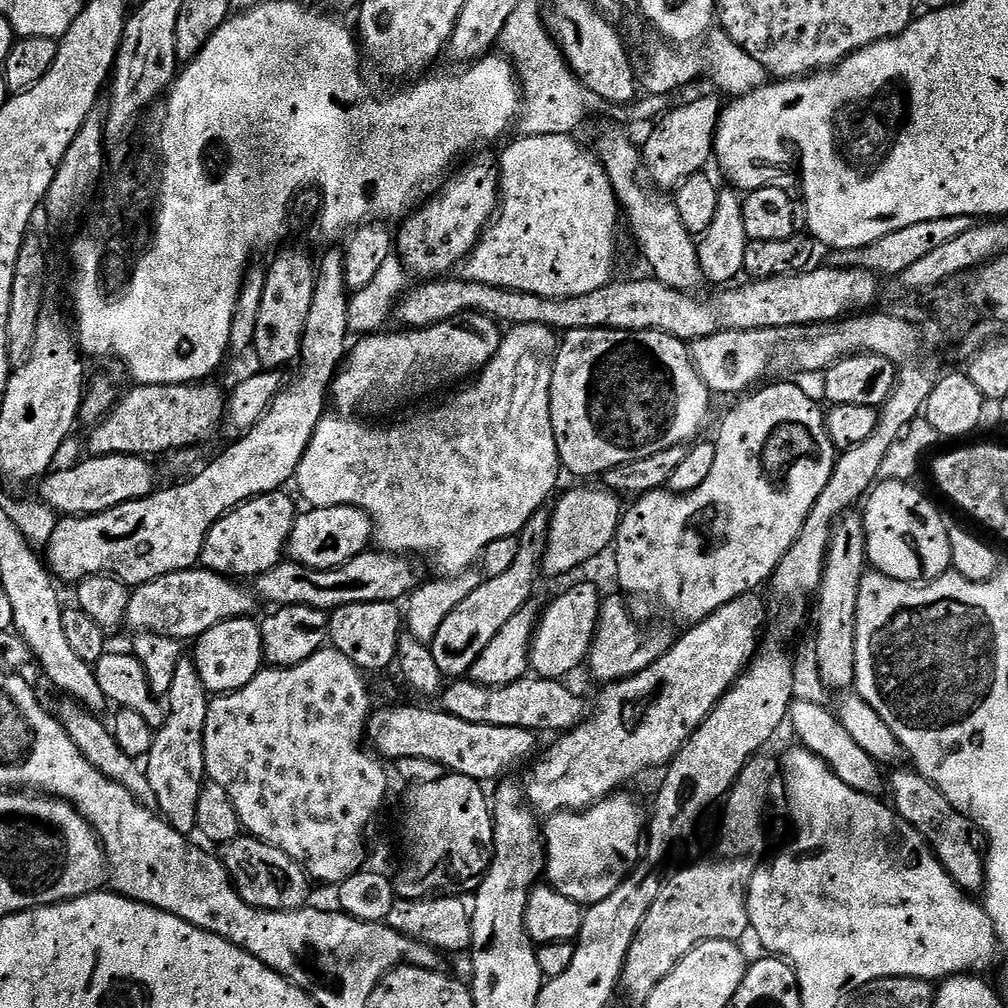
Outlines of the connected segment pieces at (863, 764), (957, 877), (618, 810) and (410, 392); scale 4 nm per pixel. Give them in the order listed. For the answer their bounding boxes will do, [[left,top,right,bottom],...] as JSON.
[[790,699,886,797],[890,770,986,894],[543,794,646,906],[330,312,502,413]]

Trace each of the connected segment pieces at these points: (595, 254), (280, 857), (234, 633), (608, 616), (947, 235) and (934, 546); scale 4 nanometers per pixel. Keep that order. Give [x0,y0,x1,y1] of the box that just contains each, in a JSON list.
[[462,134,622,298],[218,834,310,912],[194,616,264,694],[586,595,674,682],[826,216,978,278],[862,482,952,584]]

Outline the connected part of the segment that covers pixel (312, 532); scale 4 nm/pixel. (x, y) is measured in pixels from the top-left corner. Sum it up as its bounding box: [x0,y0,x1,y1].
[287,506,374,570]

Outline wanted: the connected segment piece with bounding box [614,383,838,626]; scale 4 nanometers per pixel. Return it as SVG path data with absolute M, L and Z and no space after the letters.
M767 384L757 387L755 391L743 398L737 399L735 401L737 404L725 414L724 421L720 424L720 433L714 436L714 443L718 450L718 454L714 458L714 466L706 477L706 482L702 482L702 486L698 486L698 490L679 494L667 490L648 492L645 496L633 499L629 503L632 505L629 508L627 505L623 509L614 545L616 580L620 583L621 590L619 589L619 591L621 593L629 592L633 596L630 606L638 616L639 614L642 616L669 616L670 619L684 624L683 626L702 622L710 614L714 614L714 610L726 606L726 602L737 600L747 592L756 592L763 584L765 587L771 581L778 562L782 562L782 558L786 558L786 550L790 550L790 546L794 546L798 534L802 534L802 526L806 522L810 510L814 510L814 502L818 502L818 494L822 494L822 490L826 490L826 482L830 482L830 474L834 474L838 450L828 433L825 409L823 407L820 409L816 405L814 397L807 396L796 384Z

